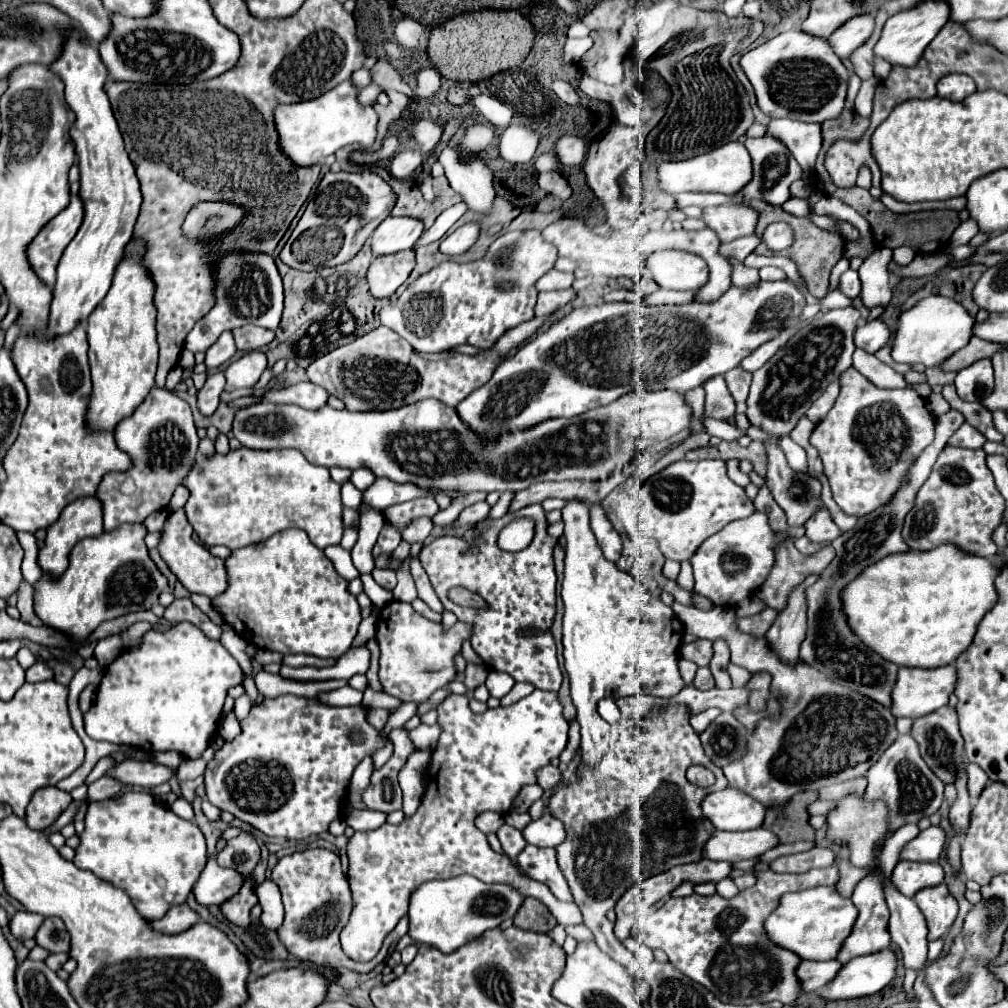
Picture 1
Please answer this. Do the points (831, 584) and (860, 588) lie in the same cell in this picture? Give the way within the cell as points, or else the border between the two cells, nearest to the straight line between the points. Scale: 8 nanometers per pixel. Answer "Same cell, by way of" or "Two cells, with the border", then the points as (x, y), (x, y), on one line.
Two cells, with the border (864, 643), (847, 625), (847, 620), (841, 611), (841, 593), (865, 567), (869, 567), (869, 565), (881, 561), (881, 559), (889, 555), (902, 553)

